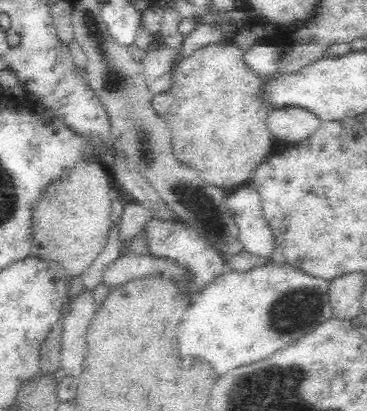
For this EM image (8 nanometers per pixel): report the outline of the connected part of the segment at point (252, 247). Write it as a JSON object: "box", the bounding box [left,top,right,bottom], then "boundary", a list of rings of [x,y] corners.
{"box":[227,186,273,257],"boundary":[[[239,186],[239,189],[229,192],[227,203],[237,220],[237,226],[241,228],[244,251],[270,257],[273,251],[273,237],[265,223],[265,217],[261,215],[257,193],[251,187]]]}

